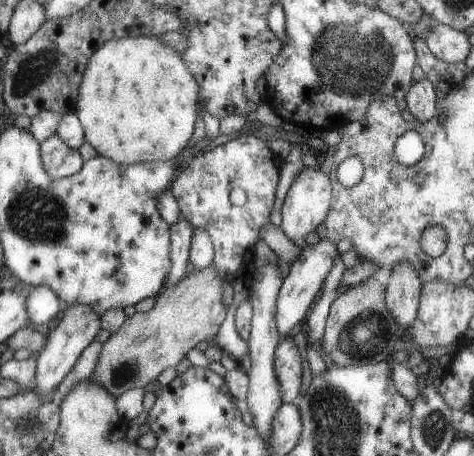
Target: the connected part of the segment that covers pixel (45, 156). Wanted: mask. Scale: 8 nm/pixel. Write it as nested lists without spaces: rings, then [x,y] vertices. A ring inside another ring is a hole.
[[[54,132],[39,145],[39,157],[43,161],[44,170],[52,179],[69,177],[76,174],[83,165],[78,149],[64,144]]]

